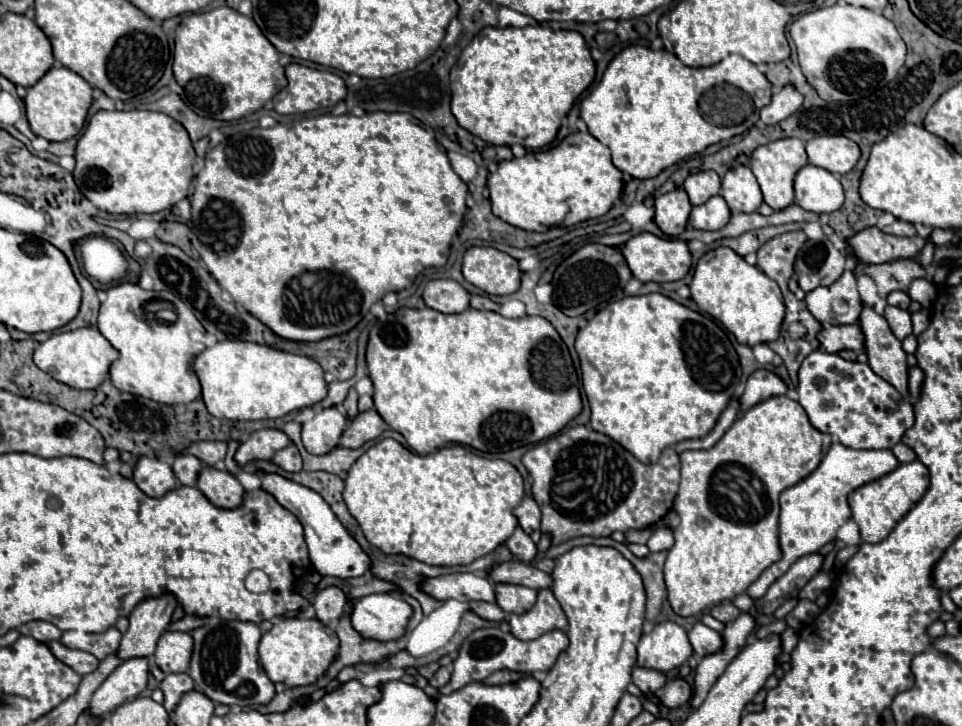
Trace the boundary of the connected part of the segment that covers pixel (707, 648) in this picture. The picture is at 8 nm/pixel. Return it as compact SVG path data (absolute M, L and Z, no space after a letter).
M697 622L697 624L689 630L689 642L691 642L691 646L693 646L693 650L695 650L695 654L697 654L699 658L709 656L709 654L713 654L713 652L719 652L721 646L723 646L721 634L715 632L715 630L711 630L711 628L707 628L707 626L701 624L701 622Z

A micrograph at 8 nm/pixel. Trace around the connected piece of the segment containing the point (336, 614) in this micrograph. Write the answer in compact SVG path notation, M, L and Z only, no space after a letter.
M329 586L329 590L321 590L315 598L315 612L317 612L317 620L323 624L329 624L331 620L341 618L345 606L349 604L347 596L343 594L343 590Z

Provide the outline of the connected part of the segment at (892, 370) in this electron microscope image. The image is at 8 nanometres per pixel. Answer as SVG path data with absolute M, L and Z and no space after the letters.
M863 304L859 326L865 338L867 364L899 394L907 396L907 354L903 352L901 342L893 336L885 316Z

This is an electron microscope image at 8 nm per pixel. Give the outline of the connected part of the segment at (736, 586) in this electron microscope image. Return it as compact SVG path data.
M787 396L767 398L741 412L725 436L709 450L685 450L681 458L681 484L673 504L681 522L673 530L675 544L665 562L667 600L675 614L693 616L721 600L745 592L765 568L781 558L777 540L779 494L811 474L831 446L831 436L817 432L799 402Z

